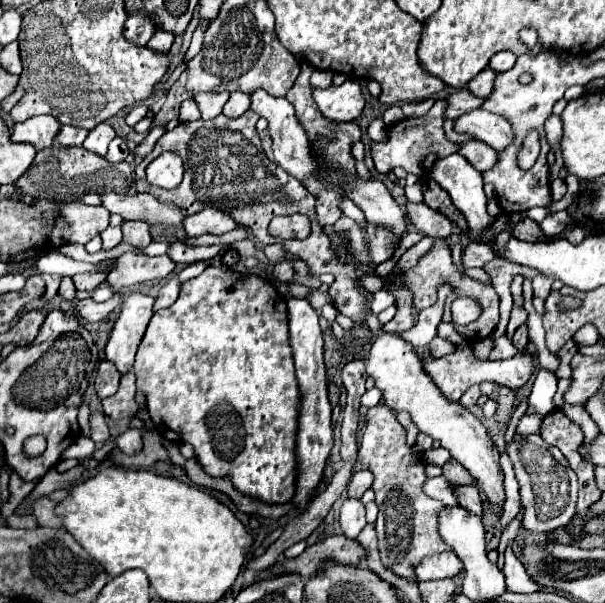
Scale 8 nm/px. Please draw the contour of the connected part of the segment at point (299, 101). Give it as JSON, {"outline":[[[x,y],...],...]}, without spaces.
{"outline":[[[301,61],[301,73],[285,97],[295,107],[295,115],[299,119],[299,123],[305,127],[305,133],[309,135],[309,143],[313,143],[313,151],[317,151],[319,165],[327,165],[328,169],[343,170],[345,180],[354,180],[357,172],[355,159],[351,155],[351,145],[355,141],[361,141],[361,127],[357,121],[353,121],[353,123],[329,123],[329,119],[325,119],[321,115],[321,111],[317,109],[317,105],[311,97],[311,85],[309,85],[311,73],[313,73],[313,67],[309,67],[309,63]]]}

